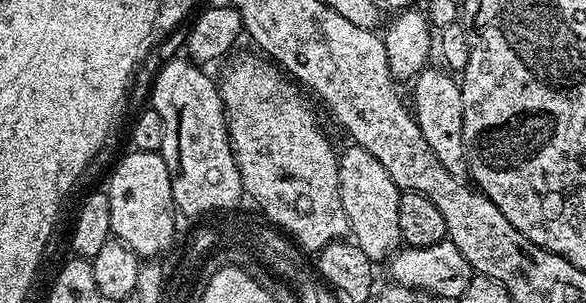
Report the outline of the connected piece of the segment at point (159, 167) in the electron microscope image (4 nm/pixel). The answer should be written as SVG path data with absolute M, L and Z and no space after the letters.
M159 152L128 153L116 164L106 185L110 202L112 236L122 241L141 258L160 256L172 248L176 240L176 203L170 190L170 170Z

